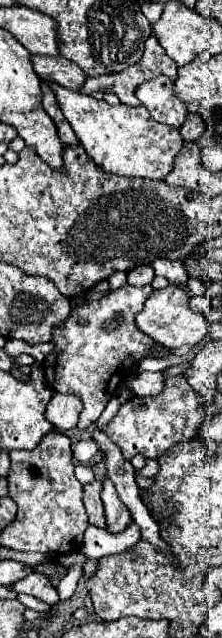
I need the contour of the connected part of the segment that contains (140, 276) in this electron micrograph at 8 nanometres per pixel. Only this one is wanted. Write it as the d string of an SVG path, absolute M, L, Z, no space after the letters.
M139 266L139 268L133 268L129 270L127 274L127 282L133 284L133 286L145 286L145 284L151 284L155 278L155 272L151 266Z

